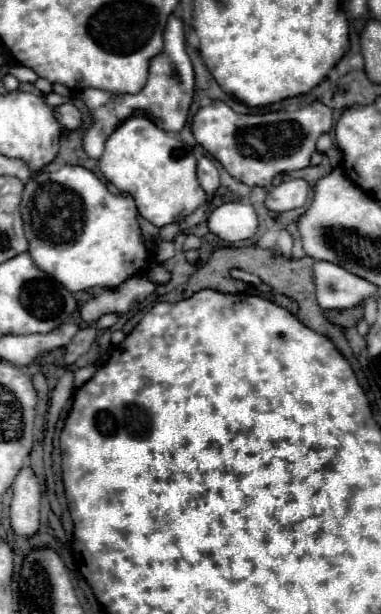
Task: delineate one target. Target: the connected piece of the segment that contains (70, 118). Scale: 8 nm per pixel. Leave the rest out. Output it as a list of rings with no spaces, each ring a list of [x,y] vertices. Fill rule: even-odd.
[[[63,103],[61,107],[55,107],[55,117],[57,121],[67,127],[67,129],[79,129],[83,119],[81,119],[81,111],[73,105],[73,103]]]

